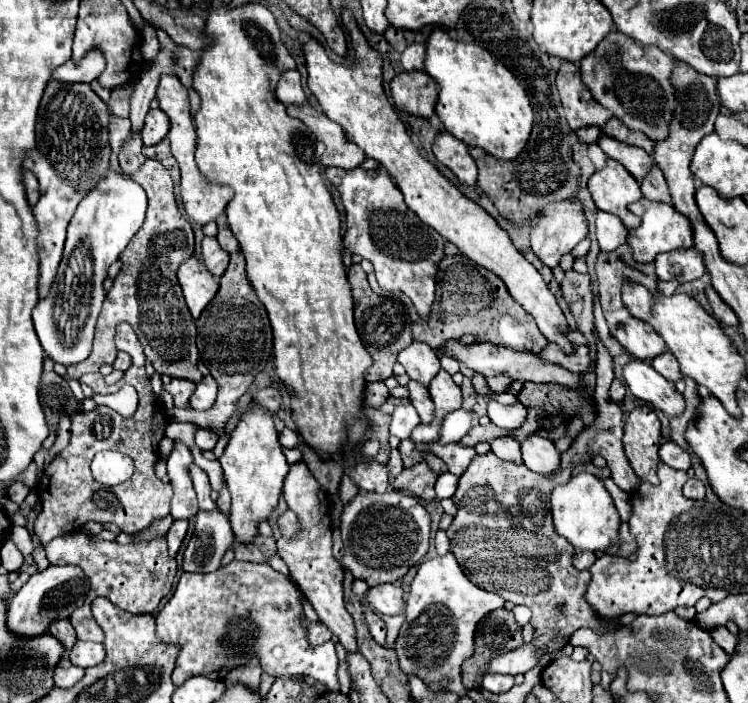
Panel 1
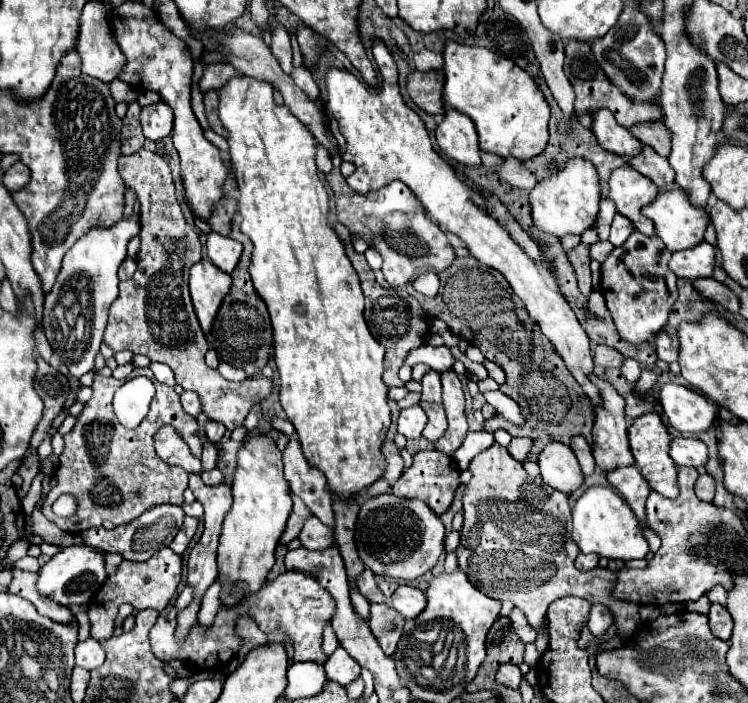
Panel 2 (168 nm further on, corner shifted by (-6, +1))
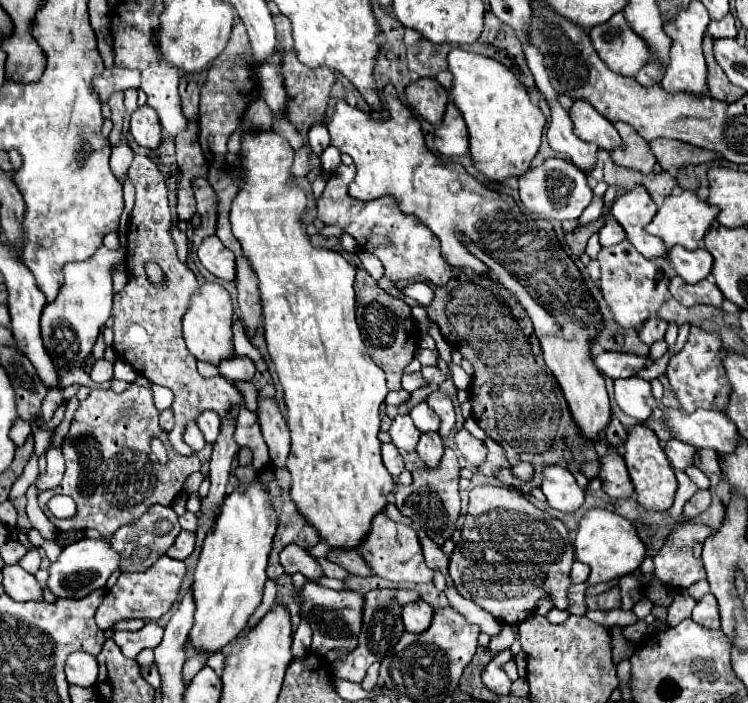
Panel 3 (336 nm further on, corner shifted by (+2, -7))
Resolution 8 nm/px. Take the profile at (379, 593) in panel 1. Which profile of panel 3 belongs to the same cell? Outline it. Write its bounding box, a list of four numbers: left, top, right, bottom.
[401,600,433,632]

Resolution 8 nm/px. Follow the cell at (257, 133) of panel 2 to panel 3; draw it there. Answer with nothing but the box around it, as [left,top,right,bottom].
[231,130,393,548]

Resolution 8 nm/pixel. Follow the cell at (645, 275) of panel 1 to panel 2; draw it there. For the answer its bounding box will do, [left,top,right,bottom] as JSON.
[601,230,677,344]

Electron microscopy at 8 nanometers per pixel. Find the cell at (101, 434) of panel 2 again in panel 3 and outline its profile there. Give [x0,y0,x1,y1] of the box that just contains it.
[39,384,199,536]

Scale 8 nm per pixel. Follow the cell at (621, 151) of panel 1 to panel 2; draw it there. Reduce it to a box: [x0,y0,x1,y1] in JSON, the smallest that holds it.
[591,108,641,158]

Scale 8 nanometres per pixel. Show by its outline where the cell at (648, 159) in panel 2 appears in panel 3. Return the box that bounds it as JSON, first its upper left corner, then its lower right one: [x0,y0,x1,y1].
[611,122,657,174]

